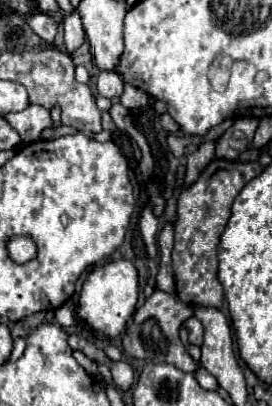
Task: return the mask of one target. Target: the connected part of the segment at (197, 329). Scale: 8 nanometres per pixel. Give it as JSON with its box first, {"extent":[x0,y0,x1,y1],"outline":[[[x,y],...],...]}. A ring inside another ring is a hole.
{"extent":[185,317,203,345],"outline":[[[191,317],[185,321],[185,327],[189,329],[189,343],[191,345],[201,345],[203,343],[203,325],[197,317]]]}

